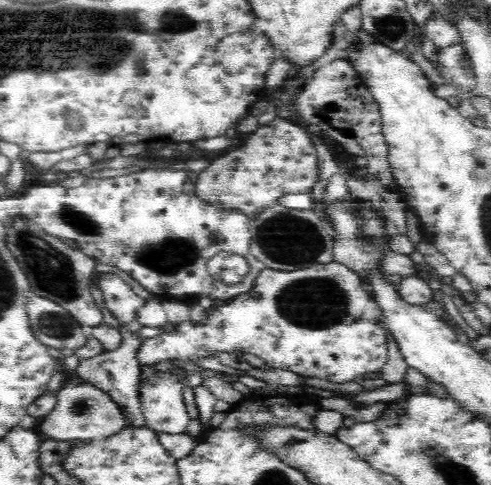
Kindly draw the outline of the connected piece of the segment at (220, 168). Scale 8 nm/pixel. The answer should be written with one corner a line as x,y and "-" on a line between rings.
275,118
269,125
260,126
256,132
250,133
242,148
230,151
222,158
214,159
206,170
194,178
196,197
210,202
220,209
240,212
253,219
259,216
264,209
274,207
279,197
291,193
306,193
308,188
316,182
317,152
309,139
309,134
297,124
288,119

